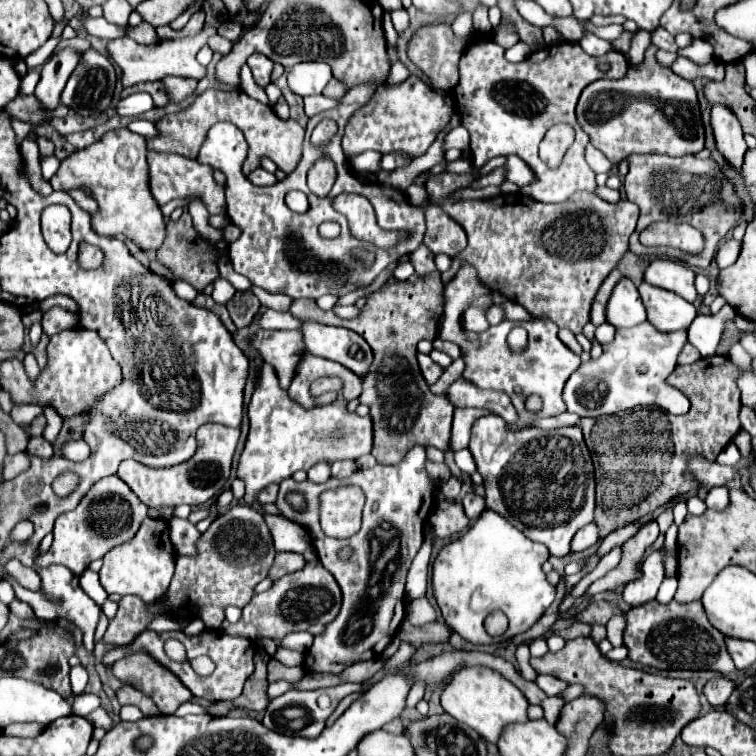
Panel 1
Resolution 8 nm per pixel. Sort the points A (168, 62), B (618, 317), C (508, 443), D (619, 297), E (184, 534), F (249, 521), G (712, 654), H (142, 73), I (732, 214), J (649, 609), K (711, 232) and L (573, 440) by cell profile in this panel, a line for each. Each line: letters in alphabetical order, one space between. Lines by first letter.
A H
B D
C L
E
F
G J
I K

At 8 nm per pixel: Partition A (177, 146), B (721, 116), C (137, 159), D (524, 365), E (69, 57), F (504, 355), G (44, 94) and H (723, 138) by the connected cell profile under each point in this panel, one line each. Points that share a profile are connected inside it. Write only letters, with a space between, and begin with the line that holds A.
A
B H
C
D F
E G

